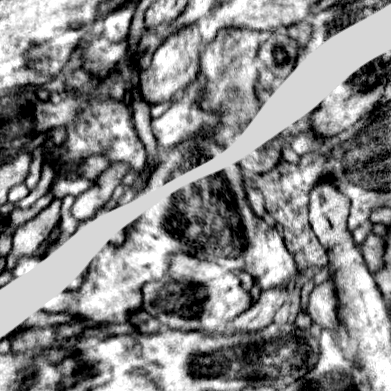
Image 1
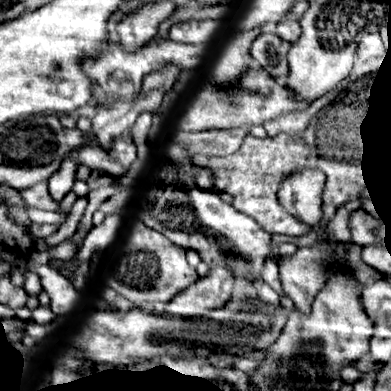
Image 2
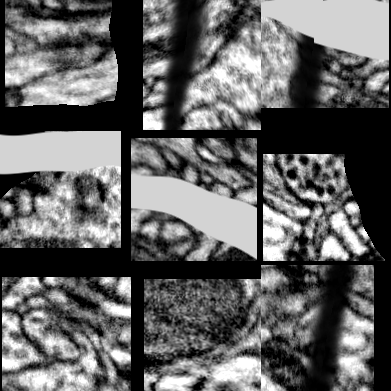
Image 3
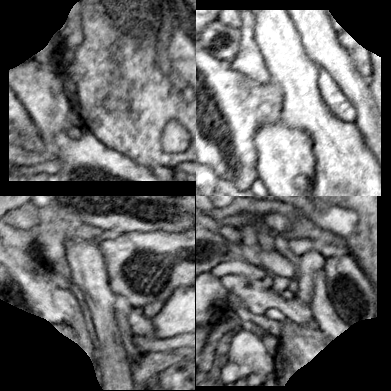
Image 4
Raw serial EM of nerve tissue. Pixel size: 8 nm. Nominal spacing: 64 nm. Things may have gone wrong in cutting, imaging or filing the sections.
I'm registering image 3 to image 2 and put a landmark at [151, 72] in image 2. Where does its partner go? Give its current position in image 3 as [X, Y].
[236, 53]

